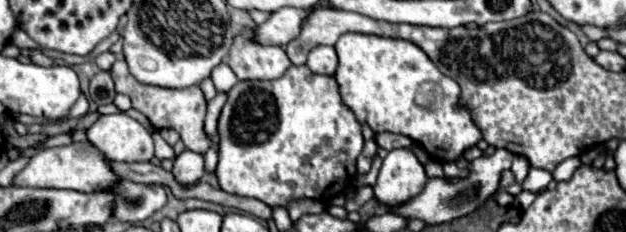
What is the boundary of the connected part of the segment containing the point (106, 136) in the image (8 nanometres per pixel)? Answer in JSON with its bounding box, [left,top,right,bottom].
[87,112,153,162]

